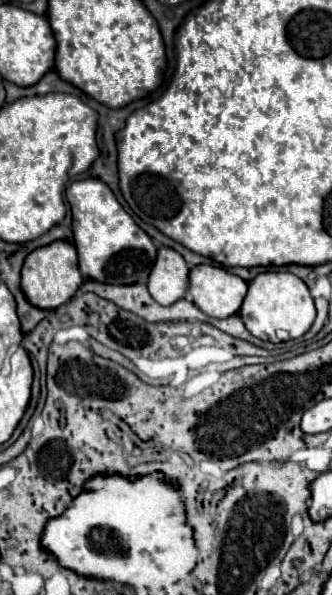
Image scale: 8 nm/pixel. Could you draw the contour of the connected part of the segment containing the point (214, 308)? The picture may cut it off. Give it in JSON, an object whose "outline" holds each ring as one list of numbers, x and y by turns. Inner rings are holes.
{"outline":[[198,265,190,271,190,295,198,309,214,319,226,319,240,311,248,283,222,267]]}

